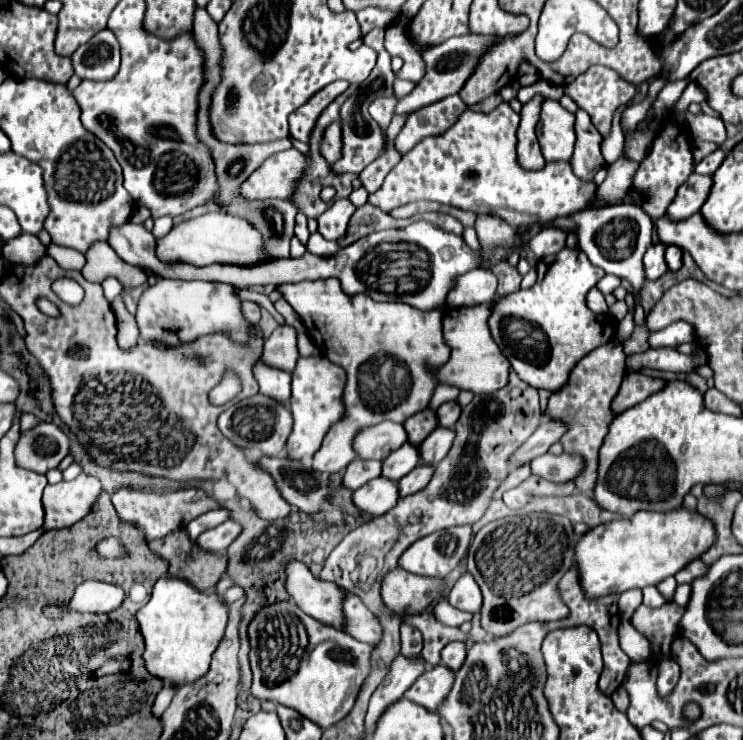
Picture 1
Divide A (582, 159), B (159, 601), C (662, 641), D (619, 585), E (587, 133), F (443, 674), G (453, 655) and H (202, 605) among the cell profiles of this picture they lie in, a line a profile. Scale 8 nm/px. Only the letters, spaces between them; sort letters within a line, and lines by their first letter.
A E
B H
C
D
F
G

